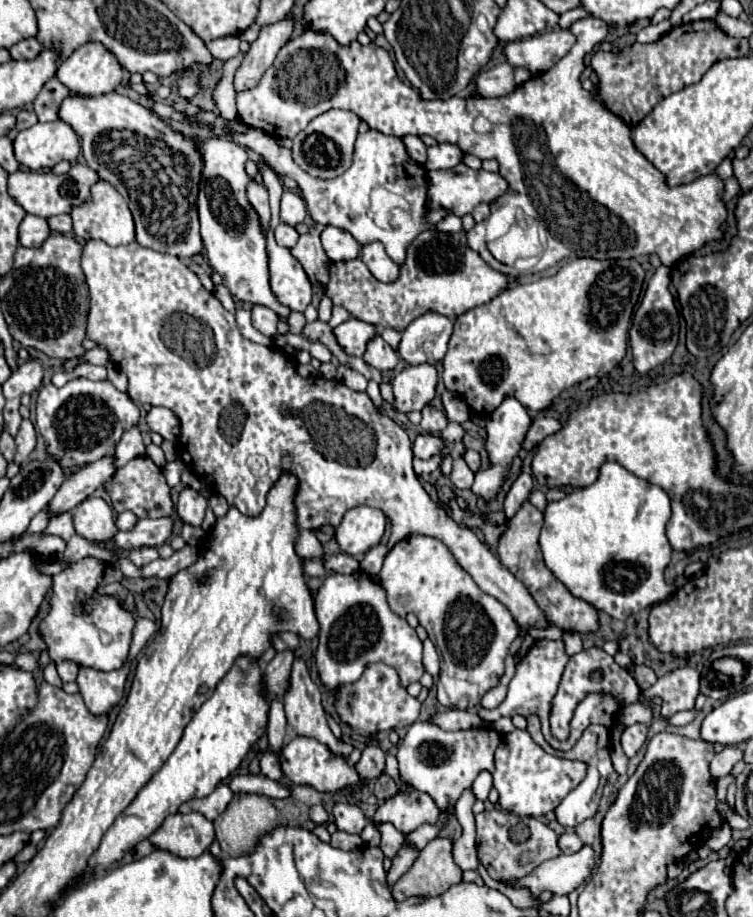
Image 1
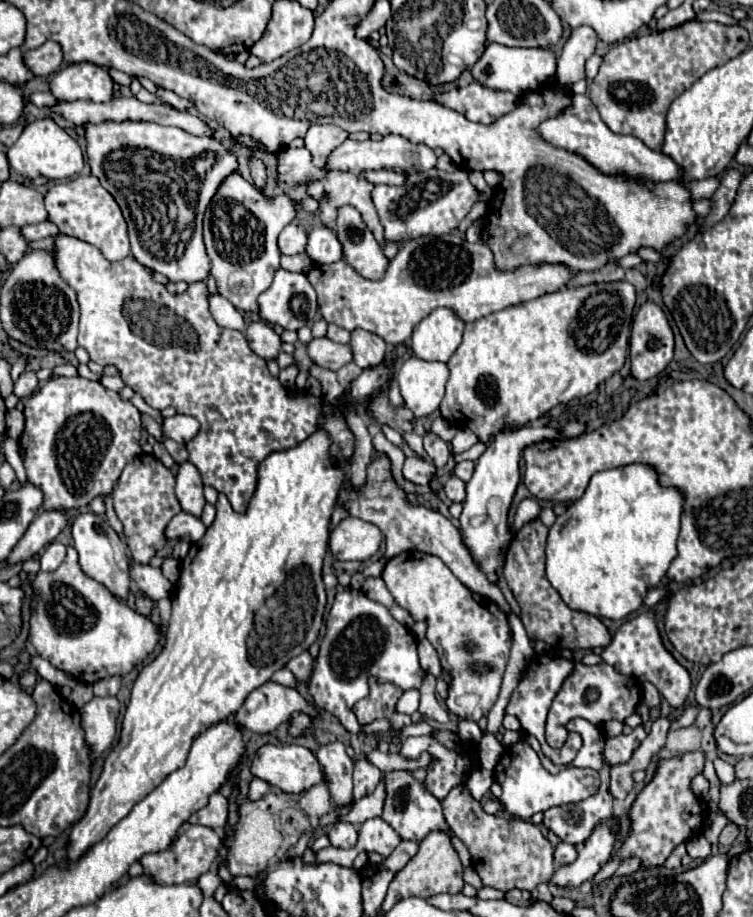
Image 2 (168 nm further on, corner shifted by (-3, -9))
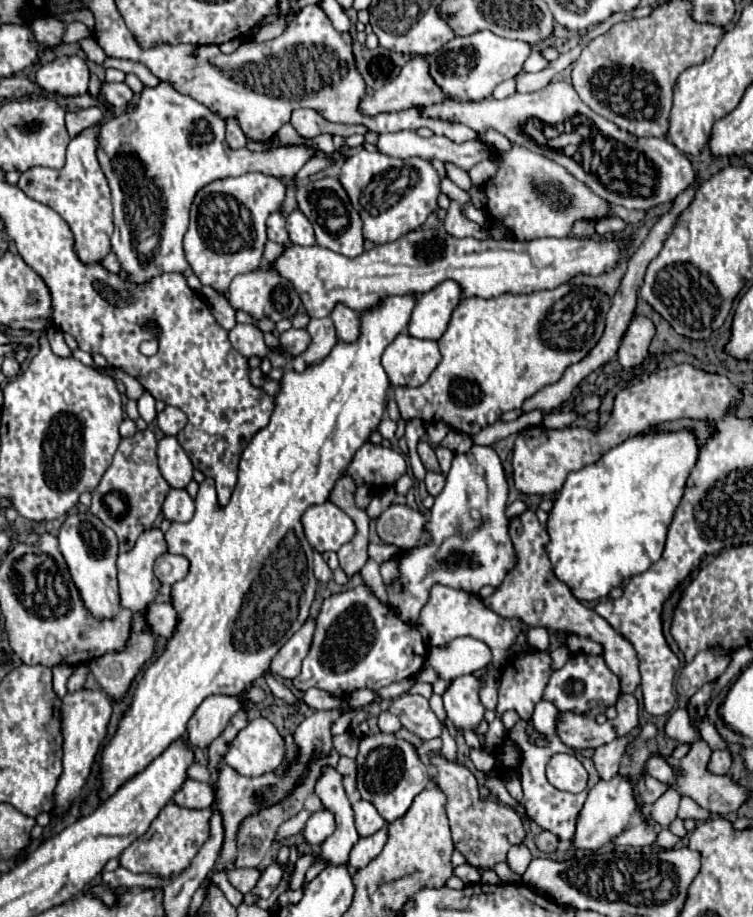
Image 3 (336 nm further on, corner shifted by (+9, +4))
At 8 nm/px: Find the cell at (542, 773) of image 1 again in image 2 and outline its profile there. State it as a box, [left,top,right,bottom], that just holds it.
[494,738,600,820]

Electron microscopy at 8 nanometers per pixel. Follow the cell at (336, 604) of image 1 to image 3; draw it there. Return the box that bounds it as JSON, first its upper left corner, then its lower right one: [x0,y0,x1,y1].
[294,585,428,699]

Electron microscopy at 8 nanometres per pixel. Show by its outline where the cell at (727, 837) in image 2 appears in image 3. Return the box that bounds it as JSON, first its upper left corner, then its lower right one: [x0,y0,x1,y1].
[678,797,710,821]

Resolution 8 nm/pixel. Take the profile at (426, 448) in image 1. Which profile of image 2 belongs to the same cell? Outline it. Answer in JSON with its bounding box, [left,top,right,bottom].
[404,456,436,486]

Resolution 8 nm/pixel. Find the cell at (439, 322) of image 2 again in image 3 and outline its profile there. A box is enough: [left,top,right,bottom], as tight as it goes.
[408,279,462,341]

